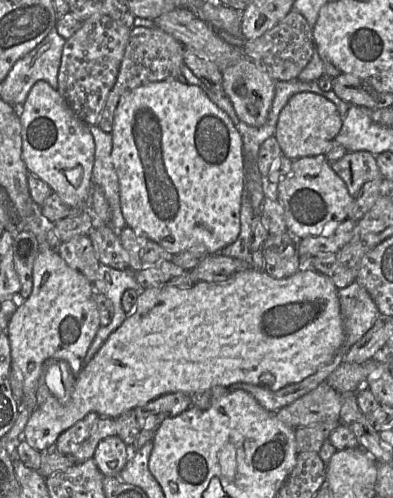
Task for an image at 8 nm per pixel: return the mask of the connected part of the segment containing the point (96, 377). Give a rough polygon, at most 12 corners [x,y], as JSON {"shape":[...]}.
{"shape":[[309,266],[145,289],[49,396],[39,452],[90,412],[168,393],[272,391],[345,340],[338,289]]}

